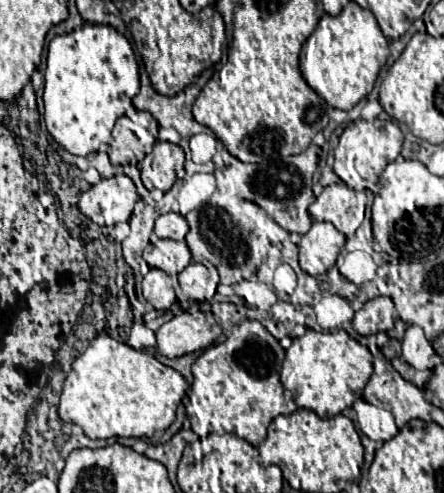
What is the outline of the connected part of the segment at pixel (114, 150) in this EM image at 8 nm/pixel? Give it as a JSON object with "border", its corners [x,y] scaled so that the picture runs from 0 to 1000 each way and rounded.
{"border":[[[309,225],[311,245],[284,233],[268,239],[252,264],[255,288],[243,304],[252,335],[318,333],[345,304],[354,286],[358,252],[331,225]]]}

